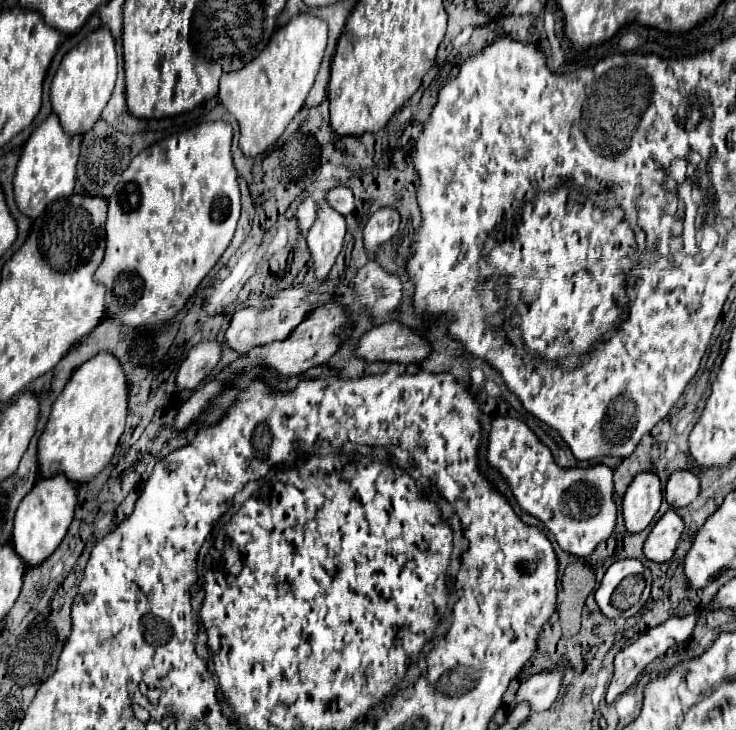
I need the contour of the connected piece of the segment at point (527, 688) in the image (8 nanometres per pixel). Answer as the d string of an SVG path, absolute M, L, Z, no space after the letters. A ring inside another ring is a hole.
M562 668L550 670L550 672L546 670L546 672L534 674L532 678L524 680L514 698L514 706L518 706L520 702L528 702L532 714L548 710L558 696L560 674L562 674Z

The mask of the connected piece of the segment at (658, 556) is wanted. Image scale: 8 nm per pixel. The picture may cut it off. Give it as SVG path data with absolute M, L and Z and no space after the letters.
M668 510L652 528L650 536L644 542L644 558L656 564L668 562L676 550L676 544L680 540L680 534L684 530L682 518Z

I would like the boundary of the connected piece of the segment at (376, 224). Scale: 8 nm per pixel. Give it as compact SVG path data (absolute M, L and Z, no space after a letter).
M380 208L376 210L364 230L364 240L368 250L376 250L380 244L388 242L392 236L398 233L400 226L400 215L394 208Z

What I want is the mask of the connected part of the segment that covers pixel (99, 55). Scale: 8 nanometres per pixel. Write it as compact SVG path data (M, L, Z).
M106 26L90 32L74 46L60 62L50 88L52 110L58 114L62 128L68 134L84 134L100 118L116 82L116 50L114 38Z

